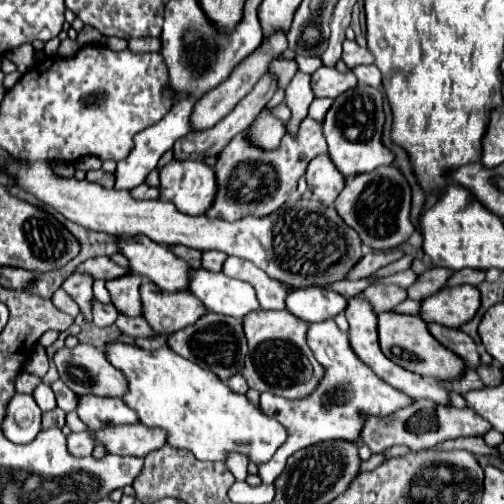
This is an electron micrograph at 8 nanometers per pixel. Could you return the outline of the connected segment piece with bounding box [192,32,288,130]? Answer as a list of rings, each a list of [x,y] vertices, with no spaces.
[[[276,32],[276,34],[270,34],[268,38],[262,40],[260,48],[256,52],[252,52],[246,60],[242,60],[234,72],[228,76],[226,82],[222,82],[220,86],[216,86],[214,90],[210,90],[208,94],[204,94],[204,98],[200,98],[194,106],[194,112],[192,112],[192,126],[194,130],[206,130],[206,128],[212,128],[216,122],[220,122],[254,86],[256,82],[268,72],[268,66],[272,60],[280,58],[282,52],[288,48],[288,38],[286,38],[286,32]]]

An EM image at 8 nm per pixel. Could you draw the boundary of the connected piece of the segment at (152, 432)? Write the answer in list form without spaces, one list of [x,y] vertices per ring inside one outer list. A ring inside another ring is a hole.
[[[120,424],[120,426],[102,426],[98,430],[88,430],[96,444],[102,444],[108,454],[120,456],[140,456],[158,450],[166,444],[164,430],[148,428],[144,424]]]

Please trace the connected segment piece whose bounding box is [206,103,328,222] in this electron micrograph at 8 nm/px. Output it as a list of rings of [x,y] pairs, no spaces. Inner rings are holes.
[[[285,103],[272,108],[272,116],[279,118],[286,127],[286,134],[276,150],[260,150],[260,146],[252,146],[248,142],[248,130],[244,130],[242,134],[232,138],[232,142],[218,154],[218,162],[214,166],[218,190],[206,214],[208,218],[224,218],[226,222],[236,222],[246,216],[260,218],[276,212],[296,190],[296,184],[304,176],[308,162],[318,154],[328,154],[318,122],[314,122],[312,118],[304,118],[294,136],[287,131],[291,112]]]

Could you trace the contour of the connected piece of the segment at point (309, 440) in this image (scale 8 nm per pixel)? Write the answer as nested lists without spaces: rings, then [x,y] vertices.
[[[324,320],[316,324],[308,324],[306,332],[308,346],[314,354],[320,354],[320,364],[326,368],[326,376],[320,382],[320,388],[306,400],[286,400],[278,398],[274,394],[262,392],[260,394],[260,410],[268,414],[268,418],[276,418],[286,430],[288,438],[284,446],[280,446],[268,462],[258,466],[258,476],[262,478],[264,484],[272,484],[276,476],[286,466],[286,460],[312,444],[326,442],[326,440],[358,440],[360,428],[364,424],[364,418],[374,414],[374,416],[388,416],[398,408],[404,408],[412,402],[404,392],[392,388],[390,384],[382,382],[366,364],[362,364],[356,354],[352,352],[348,344],[348,334],[340,332],[334,320]]]

